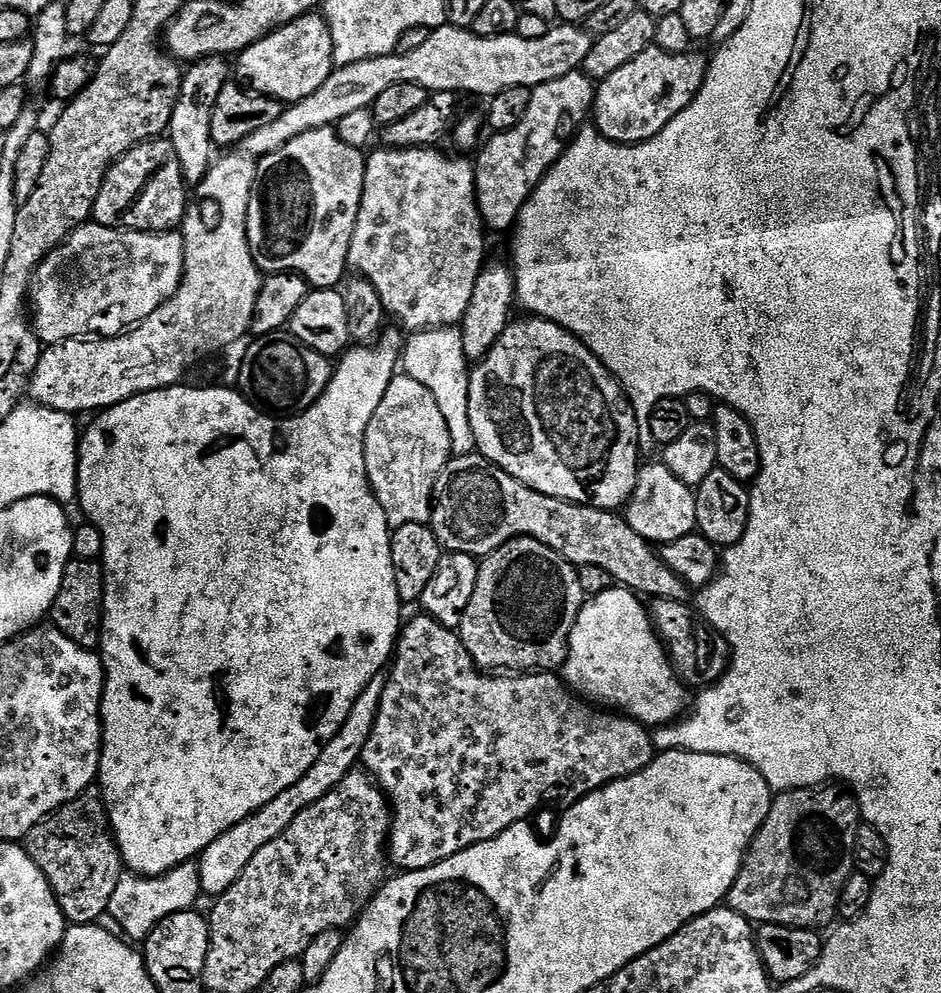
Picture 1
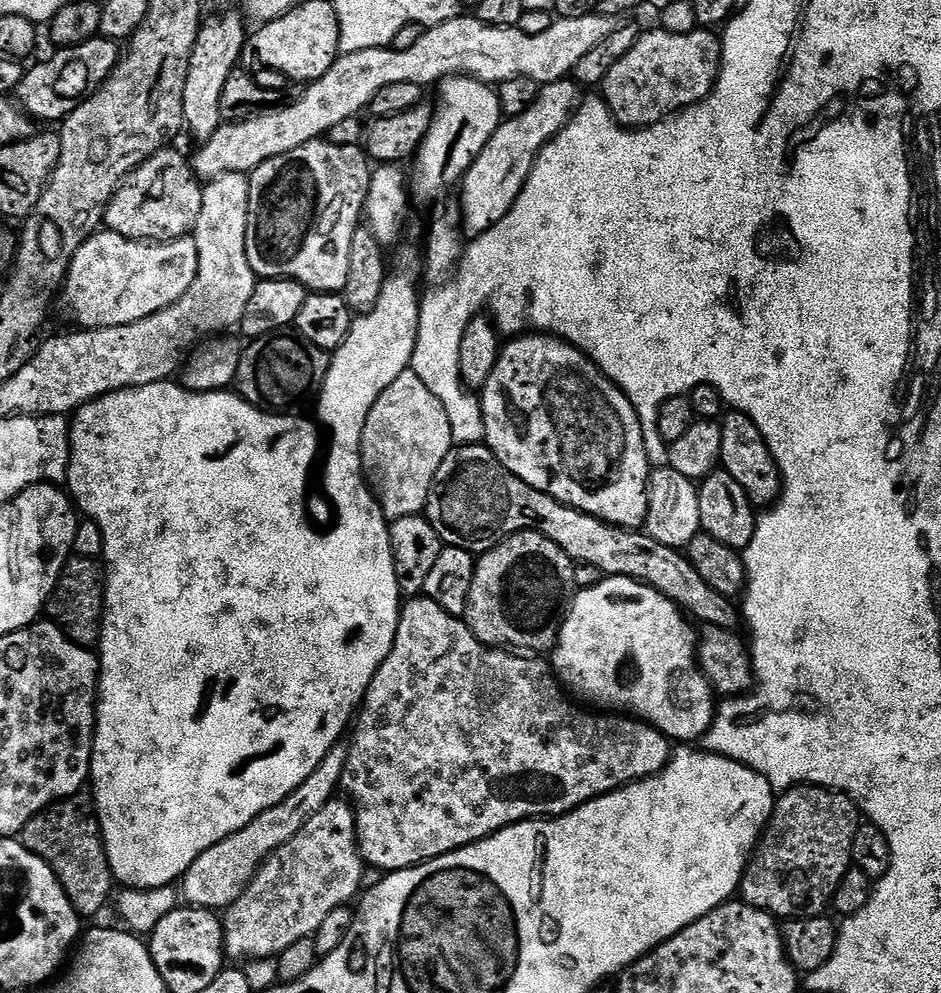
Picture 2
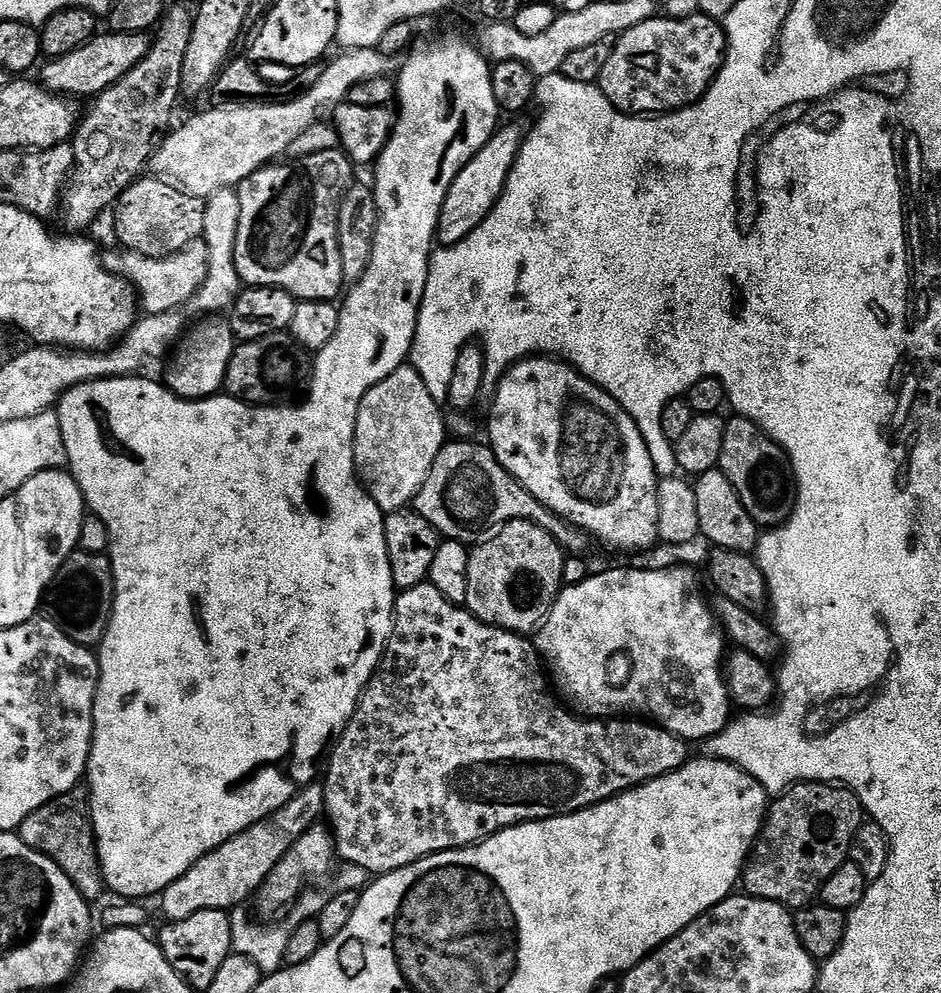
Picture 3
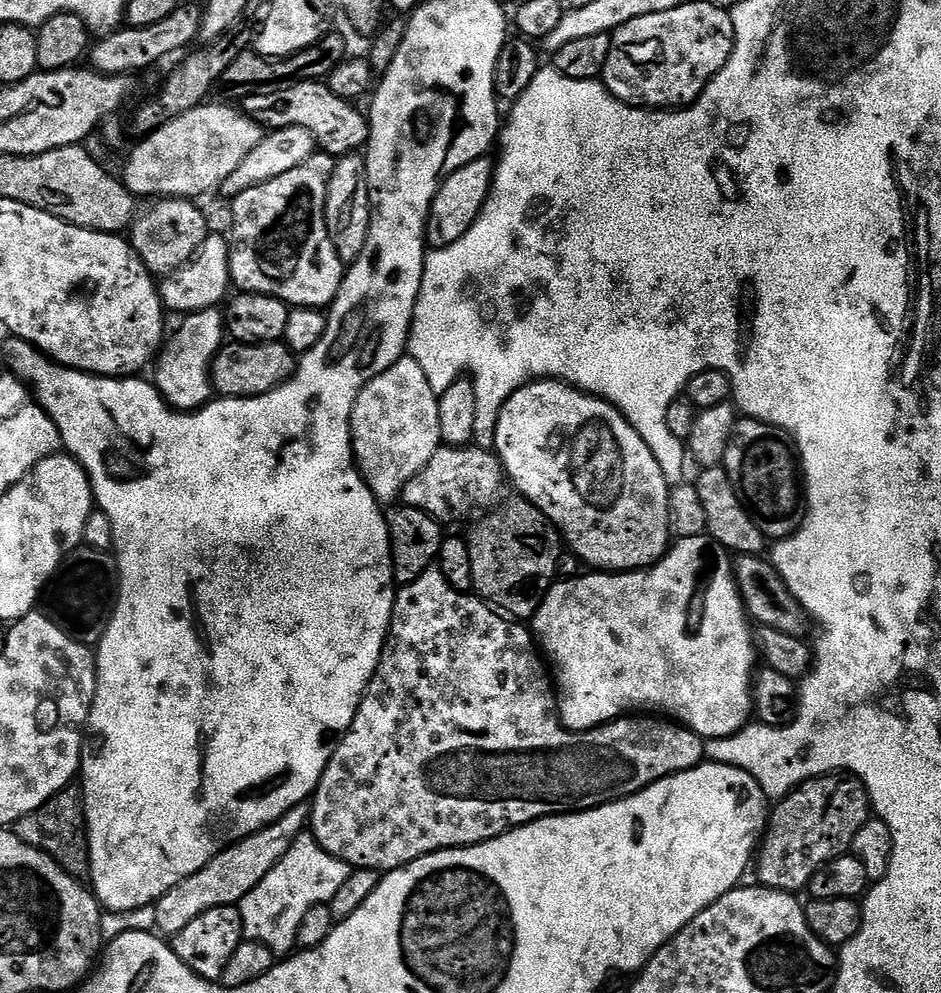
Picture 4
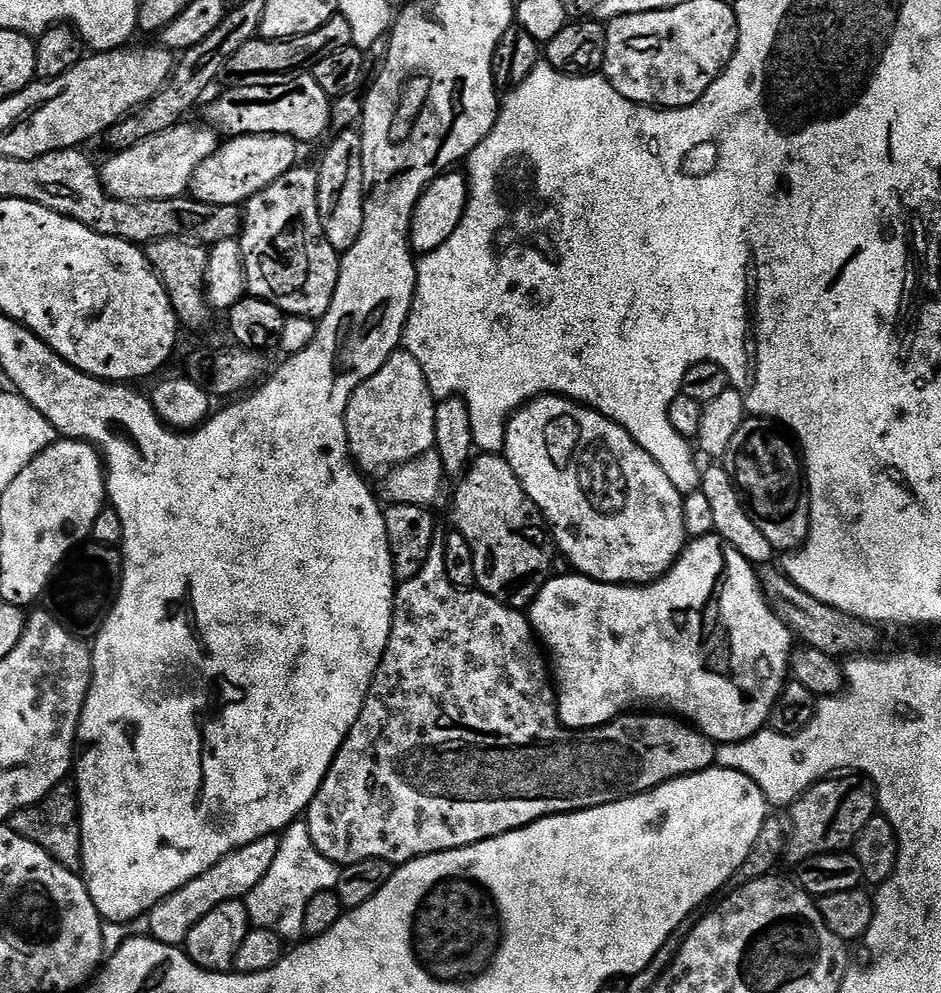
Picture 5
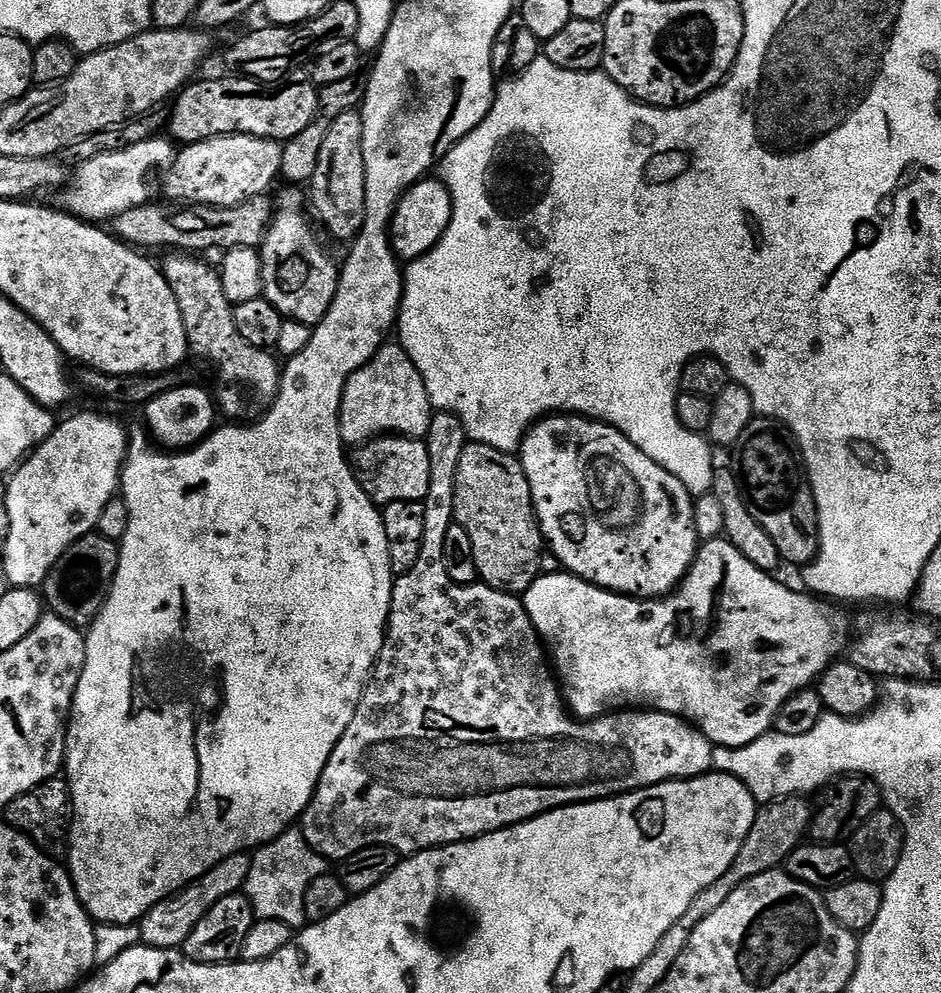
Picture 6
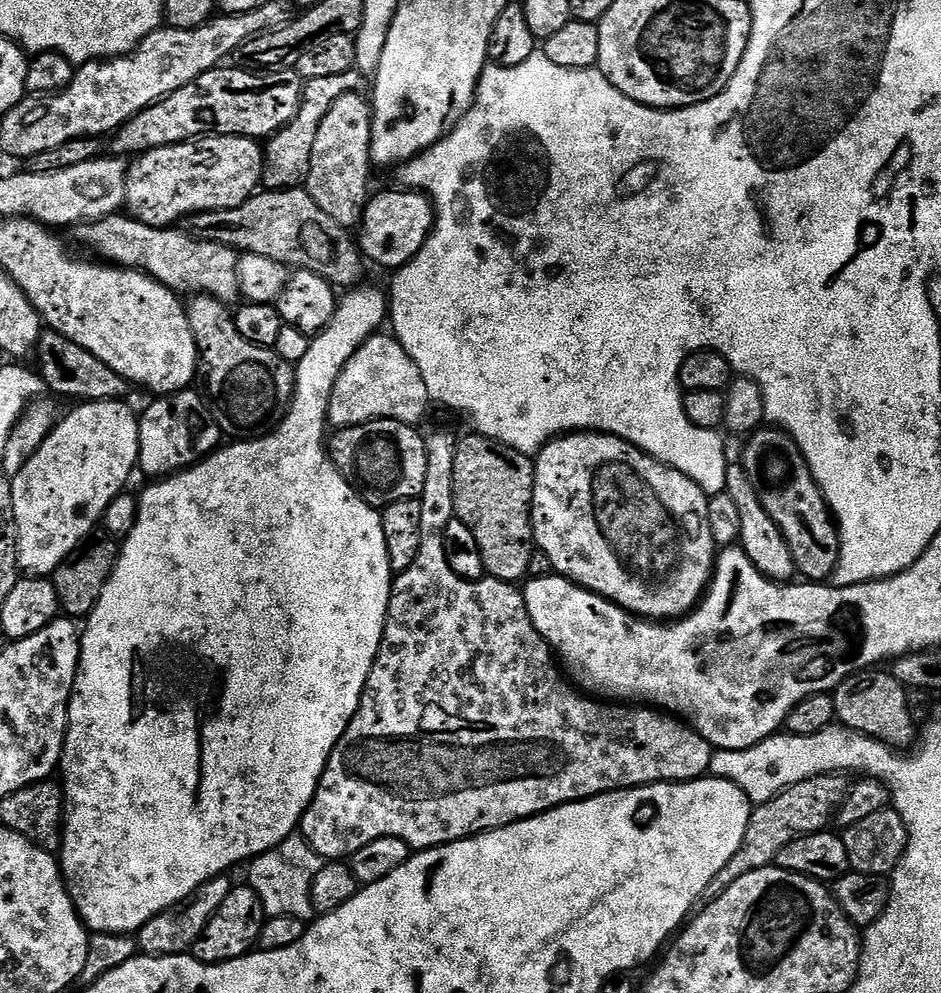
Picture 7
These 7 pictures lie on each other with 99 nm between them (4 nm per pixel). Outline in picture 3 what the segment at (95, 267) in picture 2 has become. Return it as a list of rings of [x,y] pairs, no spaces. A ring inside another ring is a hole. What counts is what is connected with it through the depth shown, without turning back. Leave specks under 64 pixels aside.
[[[203,238],[190,242],[190,246],[182,251],[164,258],[146,258],[130,251],[125,251],[123,255],[110,260],[111,267],[127,277],[136,290],[139,307],[153,316],[183,309],[200,289],[202,282],[206,282],[210,254]]]

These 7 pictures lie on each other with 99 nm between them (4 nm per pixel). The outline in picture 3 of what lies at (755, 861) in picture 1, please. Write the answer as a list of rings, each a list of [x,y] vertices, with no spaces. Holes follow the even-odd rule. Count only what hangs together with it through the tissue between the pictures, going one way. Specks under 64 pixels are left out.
[[[805,782],[793,784],[787,792],[777,795],[771,801],[764,826],[760,829],[760,839],[754,845],[750,862],[742,869],[742,888],[747,895],[778,902],[789,910],[808,907],[819,897],[820,887],[848,860],[850,842],[854,834],[865,823],[866,813],[860,800],[849,788],[832,782]]]

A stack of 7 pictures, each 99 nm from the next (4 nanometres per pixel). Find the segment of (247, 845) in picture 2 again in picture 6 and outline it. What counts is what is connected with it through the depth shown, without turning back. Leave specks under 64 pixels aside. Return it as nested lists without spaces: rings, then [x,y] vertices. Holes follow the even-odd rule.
[[[247,855],[231,856],[209,868],[179,892],[158,902],[146,913],[144,919],[139,921],[141,941],[149,948],[183,949],[186,938],[190,938],[194,926],[198,926],[198,922],[206,918],[210,906],[214,906],[214,902],[222,902],[222,898],[243,889],[250,868],[251,859]]]

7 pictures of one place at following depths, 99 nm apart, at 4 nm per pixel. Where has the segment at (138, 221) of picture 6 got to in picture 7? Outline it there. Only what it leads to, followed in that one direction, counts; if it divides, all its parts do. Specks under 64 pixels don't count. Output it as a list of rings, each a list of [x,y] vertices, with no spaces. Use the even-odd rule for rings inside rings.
[[[303,188],[260,190],[233,208],[195,212],[182,224],[195,240],[205,240],[235,248],[240,254],[258,254],[296,270],[313,272],[340,290],[351,290],[361,283],[366,257],[353,233],[343,228]]]

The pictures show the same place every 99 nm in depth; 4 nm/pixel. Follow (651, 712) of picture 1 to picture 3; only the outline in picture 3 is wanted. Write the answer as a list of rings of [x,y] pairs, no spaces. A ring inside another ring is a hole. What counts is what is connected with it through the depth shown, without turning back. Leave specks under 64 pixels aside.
[[[612,568],[609,572],[589,574],[581,584],[569,584],[561,588],[550,614],[545,618],[542,627],[535,633],[534,643],[537,652],[546,657],[546,668],[550,673],[553,685],[560,684],[559,691],[568,695],[567,703],[576,704],[575,711],[584,718],[616,718],[621,714],[644,714],[649,708],[651,719],[659,727],[673,732],[685,742],[703,742],[724,731],[730,719],[730,701],[728,685],[724,678],[726,663],[726,637],[710,607],[709,601],[703,600],[696,593],[696,576],[688,568],[660,568],[657,572],[643,572],[640,568]]]

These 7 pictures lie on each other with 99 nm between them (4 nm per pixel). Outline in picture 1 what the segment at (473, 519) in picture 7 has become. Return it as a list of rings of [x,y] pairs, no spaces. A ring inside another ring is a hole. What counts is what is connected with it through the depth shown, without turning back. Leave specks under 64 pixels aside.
[[[519,536],[502,546],[498,546],[498,550],[494,550],[489,556],[480,560],[478,586],[474,586],[474,598],[470,598],[470,606],[466,606],[466,614],[462,614],[462,622],[458,629],[460,640],[466,646],[466,650],[476,667],[481,670],[539,670],[542,672],[560,670],[563,669],[568,657],[568,639],[574,630],[574,622],[578,618],[580,607],[584,605],[585,599],[577,565],[572,564],[566,558],[562,558],[550,546],[538,542],[533,536]]]

